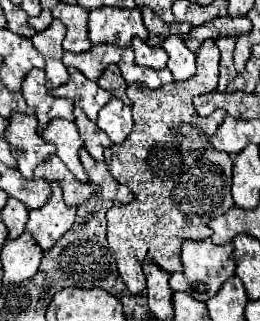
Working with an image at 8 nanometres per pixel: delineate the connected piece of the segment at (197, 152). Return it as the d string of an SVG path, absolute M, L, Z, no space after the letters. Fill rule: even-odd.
M205 41L196 52L196 73L183 83L161 85L159 89L147 89L145 85L129 85L127 97L133 101L133 131L131 135L119 143L111 145L105 153L105 163L111 169L111 175L119 179L135 199L128 204L117 204L107 213L107 241L115 251L115 261L119 267L119 275L127 285L129 293L141 293L145 289L145 275L141 271L143 261L151 261L165 269L167 273L183 271L181 265L181 243L183 239L209 239L211 229L209 221L217 215L227 213L235 203L231 199L231 157L227 153L219 153L211 145L211 135L221 125L225 113L215 111L211 117L199 117L193 109L193 97L203 95L217 89L219 77L219 49L215 41Z

